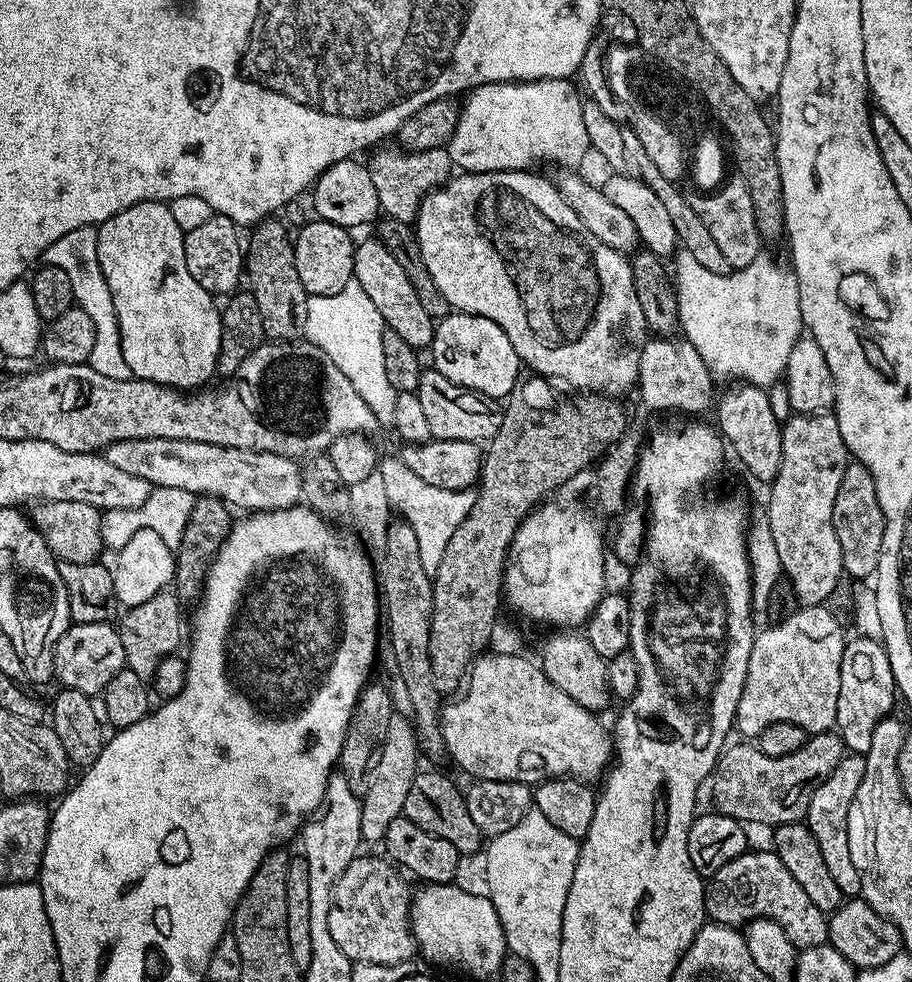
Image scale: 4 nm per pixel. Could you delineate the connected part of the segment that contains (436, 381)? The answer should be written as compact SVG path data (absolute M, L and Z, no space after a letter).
M421 371L420 386L415 393L422 402L422 410L426 413L426 419L430 421L430 430L435 439L488 442L498 434L502 426L504 408L499 399L482 396L462 384L450 382L450 378L438 371Z

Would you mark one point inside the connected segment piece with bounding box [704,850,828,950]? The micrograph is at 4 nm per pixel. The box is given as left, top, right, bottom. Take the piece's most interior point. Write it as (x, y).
(756, 885)

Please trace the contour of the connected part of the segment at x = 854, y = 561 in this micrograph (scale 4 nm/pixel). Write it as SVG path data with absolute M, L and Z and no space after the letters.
M849 463L846 474L842 474L842 486L838 488L838 498L834 498L834 530L842 545L842 566L845 577L856 582L864 582L875 577L878 558L882 554L884 515L878 506L878 490L874 478L864 464Z

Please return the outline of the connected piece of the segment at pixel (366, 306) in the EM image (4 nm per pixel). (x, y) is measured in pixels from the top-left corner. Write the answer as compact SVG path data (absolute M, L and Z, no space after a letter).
M358 283L347 284L345 288L338 290L338 294L308 298L305 337L314 346L330 354L338 370L342 370L342 374L350 378L354 390L362 394L377 421L381 425L391 426L398 393L394 386L390 386L390 378L386 378L385 331L386 325L382 314L378 314L378 306L370 302L370 294L366 294L366 290L362 290Z

